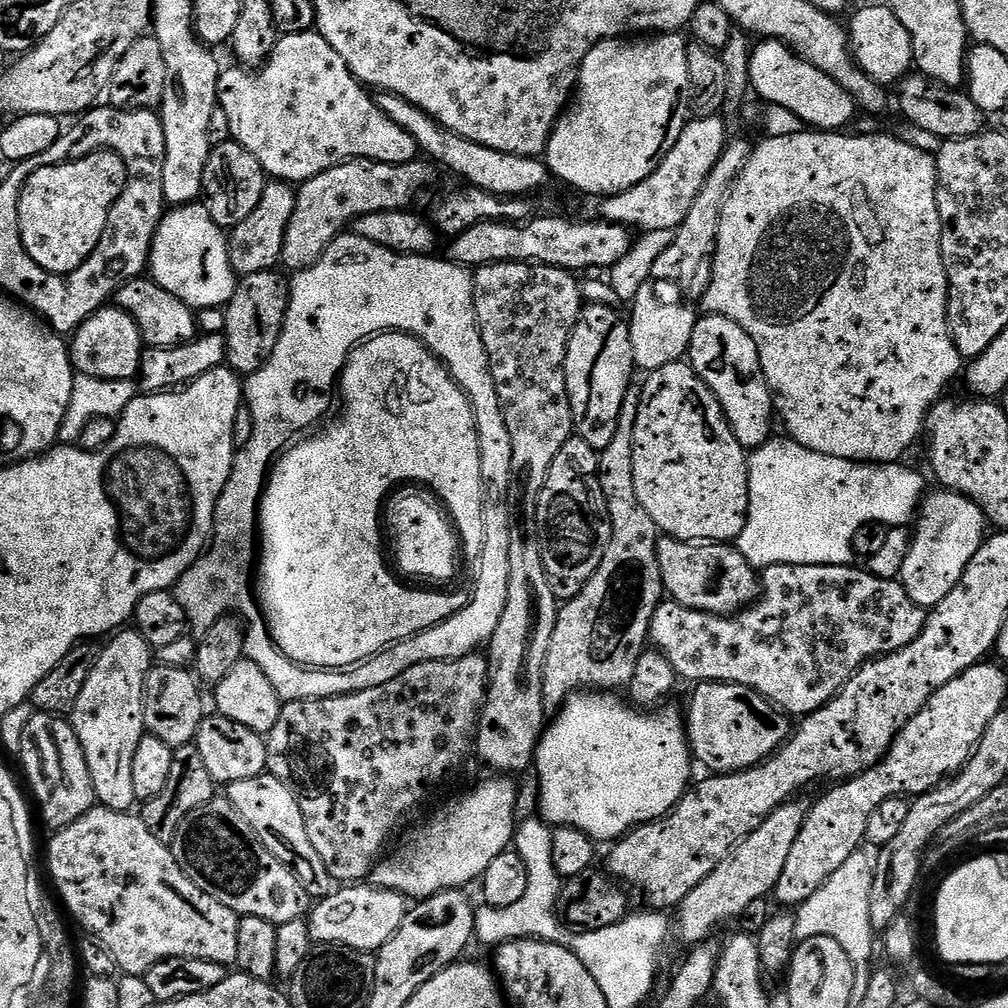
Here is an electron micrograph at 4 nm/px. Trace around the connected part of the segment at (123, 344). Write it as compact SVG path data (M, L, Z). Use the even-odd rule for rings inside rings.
M115 306L99 308L70 337L73 369L81 376L107 380L136 380L146 345L134 318Z

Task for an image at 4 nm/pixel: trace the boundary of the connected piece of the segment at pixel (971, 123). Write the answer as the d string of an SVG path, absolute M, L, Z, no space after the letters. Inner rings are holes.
M909 74L900 81L894 92L894 100L900 103L900 112L920 132L937 136L937 141L956 140L959 136L976 136L985 131L986 113L974 102L967 91L947 88L927 76Z

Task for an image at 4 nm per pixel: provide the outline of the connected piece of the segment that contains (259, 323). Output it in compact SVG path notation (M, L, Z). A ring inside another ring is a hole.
M280 270L239 277L234 294L224 308L226 326L223 338L228 355L226 364L233 372L244 378L253 376L268 361L270 354L274 354L274 346L278 346L278 338L286 322L291 289L289 277L284 277Z

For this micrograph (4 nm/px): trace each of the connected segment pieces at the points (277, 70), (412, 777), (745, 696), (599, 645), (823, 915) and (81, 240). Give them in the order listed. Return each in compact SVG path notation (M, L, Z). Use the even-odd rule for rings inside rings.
M313 30L281 35L277 39L272 55L259 70L249 70L244 66L235 67L225 67L221 71L218 82L218 107L226 112L231 139L246 146L246 150L250 150L250 154L254 154L254 158L258 158L258 162L272 180L283 180L293 186L299 186L304 181L314 178L334 166L345 164L347 160L377 160L387 164L409 164L412 160L417 159L418 149L414 138L410 138L410 134L406 134L406 130L402 130L402 126L390 122L390 118L386 118L386 114L382 114L382 110L376 105L373 93L356 79L356 75L348 69L346 62L342 62L342 54L338 54L338 50L334 50L334 46L330 46L330 42L326 42L326 38L322 38L319 32Z
M473 654L463 656L457 660L431 660L418 662L418 666L410 666L398 678L390 678L390 682L382 682L382 686L367 688L361 692L348 692L345 696L319 696L309 700L290 700L281 707L278 722L274 730L267 733L268 767L267 771L276 776L291 790L306 822L306 834L310 834L310 846L314 846L318 858L326 870L337 882L351 886L357 882L364 882L371 877L372 869L380 863L389 847L388 839L392 831L400 824L400 819L407 812L412 812L428 796L428 788L440 784L451 772L456 772L464 764L468 752L473 751L476 722L480 714L480 707L484 704L484 694L488 687L488 661L483 655Z
M700 682L686 708L688 747L712 774L741 772L775 754L794 731L794 724L772 701L741 684Z
M633 386L626 390L626 398L622 402L618 434L614 434L610 446L598 453L600 485L610 514L612 537L610 546L606 546L606 554L598 570L594 570L590 582L586 582L581 592L567 601L556 613L554 638L550 638L550 650L546 650L546 666L542 670L542 694L545 709L548 710L563 708L569 696L581 690L627 689L634 678L634 669L638 667L638 658L649 643L654 614L666 596L662 570L658 566L658 529L654 518L650 518L642 502L638 502L638 490L634 490L634 426L638 422L639 409L640 388Z
M861 850L850 854L834 874L810 898L805 904L795 909L796 935L800 938L814 938L825 936L834 938L846 954L859 962L867 965L868 947L872 944L873 933L870 931L870 890L872 889L873 861L868 860L867 851Z
M104 149L92 152L78 160L33 169L24 183L19 198L19 233L30 258L48 273L68 275L76 272L97 248L109 221L114 202L124 193L128 184L128 164L117 152Z

